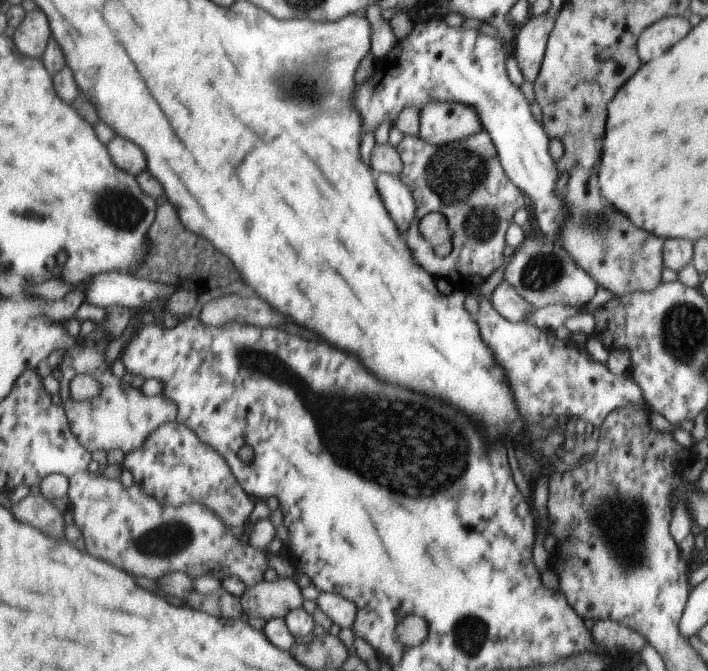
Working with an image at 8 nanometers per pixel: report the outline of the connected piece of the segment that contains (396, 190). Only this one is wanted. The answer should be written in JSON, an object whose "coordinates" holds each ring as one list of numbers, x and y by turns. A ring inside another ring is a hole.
{"coordinates":[[380,173,377,178,380,194,384,194,384,202,388,202,388,212,392,214,392,218,396,218,396,226,400,226,400,230,404,230,404,234,406,234,406,230,415,220,417,210,411,191,401,182,398,175]]}

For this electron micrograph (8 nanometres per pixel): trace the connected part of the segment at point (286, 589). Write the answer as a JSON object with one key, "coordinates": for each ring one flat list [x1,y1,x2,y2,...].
{"coordinates":[[282,577,250,586,243,596,246,614,268,621,283,619,292,609,302,607,302,602,301,588,296,581]]}

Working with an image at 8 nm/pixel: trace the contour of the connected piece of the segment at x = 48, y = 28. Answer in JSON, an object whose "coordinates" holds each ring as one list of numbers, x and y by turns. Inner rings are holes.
{"coordinates":[[42,10,30,12,13,39,20,50,24,50,24,54,42,59,52,40,52,24,48,16]]}

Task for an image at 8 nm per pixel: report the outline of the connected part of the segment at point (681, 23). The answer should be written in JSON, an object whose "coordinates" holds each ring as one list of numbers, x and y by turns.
{"coordinates":[[673,15,670,17,662,18,660,21,656,21,655,25,652,25,646,30,638,41,638,52,640,59,643,63,649,61,655,61,662,54,667,53,673,45,677,45,688,34,688,20,682,15]]}

